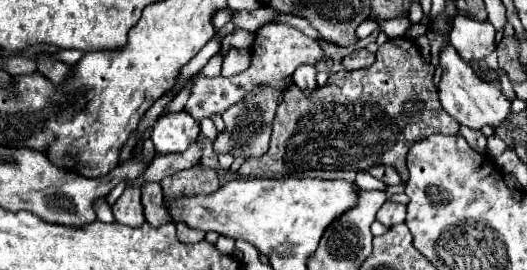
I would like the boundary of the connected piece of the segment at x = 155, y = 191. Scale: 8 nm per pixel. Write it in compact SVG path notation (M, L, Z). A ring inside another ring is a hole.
M146 183L142 187L142 205L144 205L144 215L146 221L150 221L150 225L160 227L164 223L168 223L168 217L160 217L162 215L162 187L160 183Z

